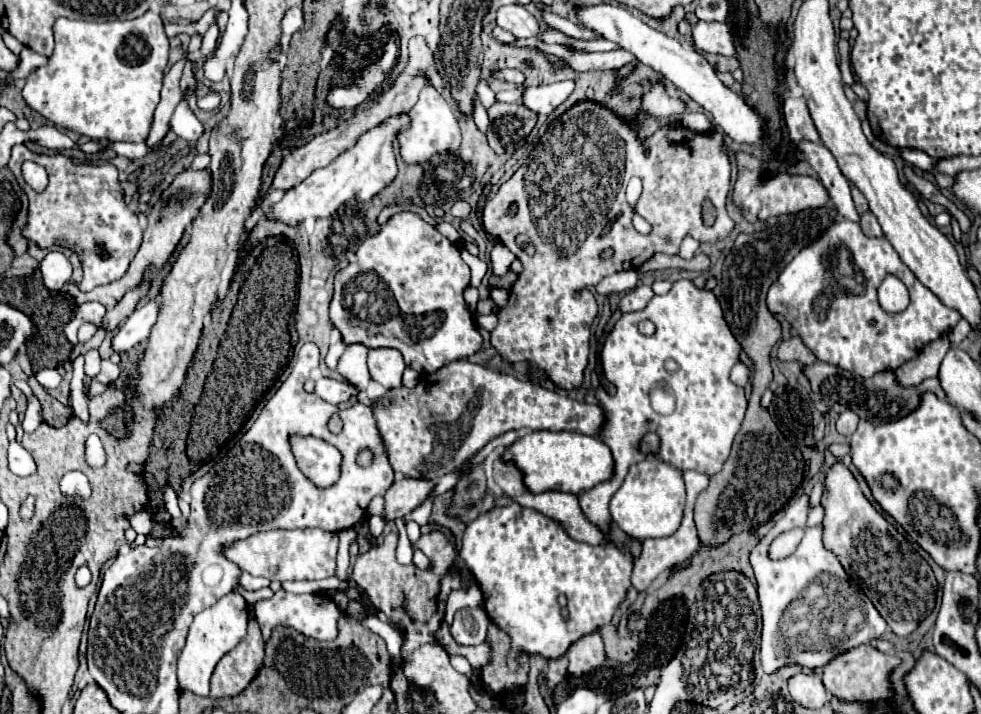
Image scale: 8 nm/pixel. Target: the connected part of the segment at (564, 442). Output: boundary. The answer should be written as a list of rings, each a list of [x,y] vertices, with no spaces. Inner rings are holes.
[[[532,432],[506,448],[504,460],[514,460],[518,464],[524,474],[524,484],[536,494],[544,490],[580,494],[614,476],[610,448],[600,438],[584,436],[580,432]]]

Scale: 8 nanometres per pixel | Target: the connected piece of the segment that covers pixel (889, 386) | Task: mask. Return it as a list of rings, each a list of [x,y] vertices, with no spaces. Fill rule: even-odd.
[[[816,362],[814,366],[804,368],[804,374],[808,376],[812,390],[816,394],[820,394],[822,402],[828,408],[832,408],[838,414],[844,410],[852,410],[860,416],[860,420],[866,420],[870,424],[886,424],[888,420],[900,420],[900,418],[908,416],[910,412],[916,410],[916,402],[920,402],[922,394],[926,394],[926,392],[934,392],[940,400],[946,400],[946,394],[940,388],[938,378],[928,378],[914,386],[900,386],[896,380],[896,374],[890,370],[880,372],[872,378],[862,378],[862,376],[850,374],[848,370],[832,366],[828,362]]]

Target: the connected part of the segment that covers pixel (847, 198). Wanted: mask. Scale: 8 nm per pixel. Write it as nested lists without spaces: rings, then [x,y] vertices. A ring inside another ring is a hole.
[[[800,140],[800,142],[792,142],[792,144],[806,156],[808,164],[818,172],[818,178],[824,184],[824,188],[828,190],[832,202],[838,206],[838,212],[842,216],[858,222],[860,216],[854,208],[852,196],[850,196],[850,182],[840,172],[832,152],[824,144],[814,144],[810,140]]]

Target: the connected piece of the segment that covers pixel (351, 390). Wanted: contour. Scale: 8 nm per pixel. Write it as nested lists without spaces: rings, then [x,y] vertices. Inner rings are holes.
[[[320,378],[316,380],[316,394],[330,402],[330,404],[340,404],[358,394],[356,386],[350,384],[348,380],[332,380],[332,378]]]

